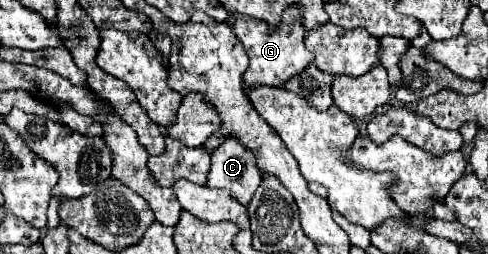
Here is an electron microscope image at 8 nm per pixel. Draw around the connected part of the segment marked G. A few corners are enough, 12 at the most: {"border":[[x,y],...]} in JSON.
{"border":[[237,17],[249,57],[243,81],[281,87],[313,55],[297,25],[269,29]]}

